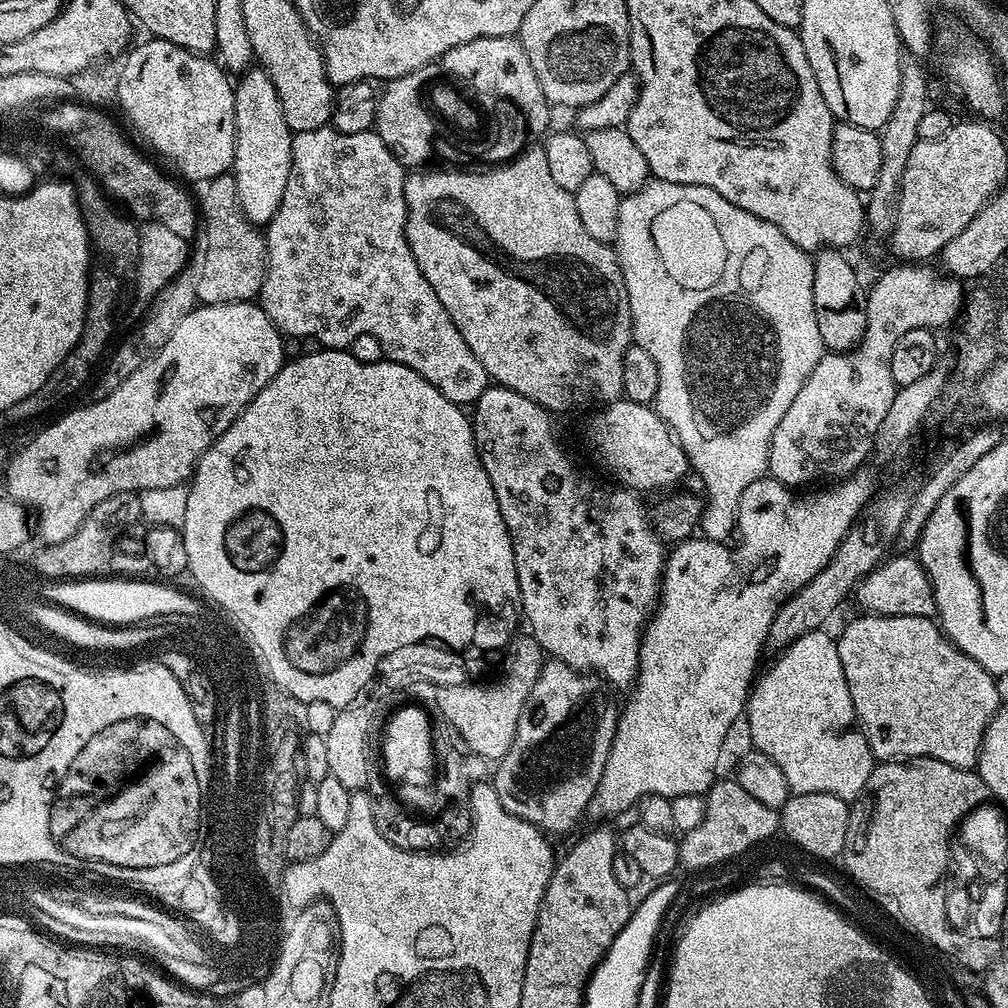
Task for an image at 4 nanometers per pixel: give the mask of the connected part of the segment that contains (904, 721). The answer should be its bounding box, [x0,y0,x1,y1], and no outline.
[835,614,1002,768]

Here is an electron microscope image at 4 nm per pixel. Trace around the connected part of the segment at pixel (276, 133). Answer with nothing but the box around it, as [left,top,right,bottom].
[230,66,294,226]

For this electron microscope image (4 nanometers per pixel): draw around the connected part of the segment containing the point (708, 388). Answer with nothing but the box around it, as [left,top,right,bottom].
[614,178,826,541]

